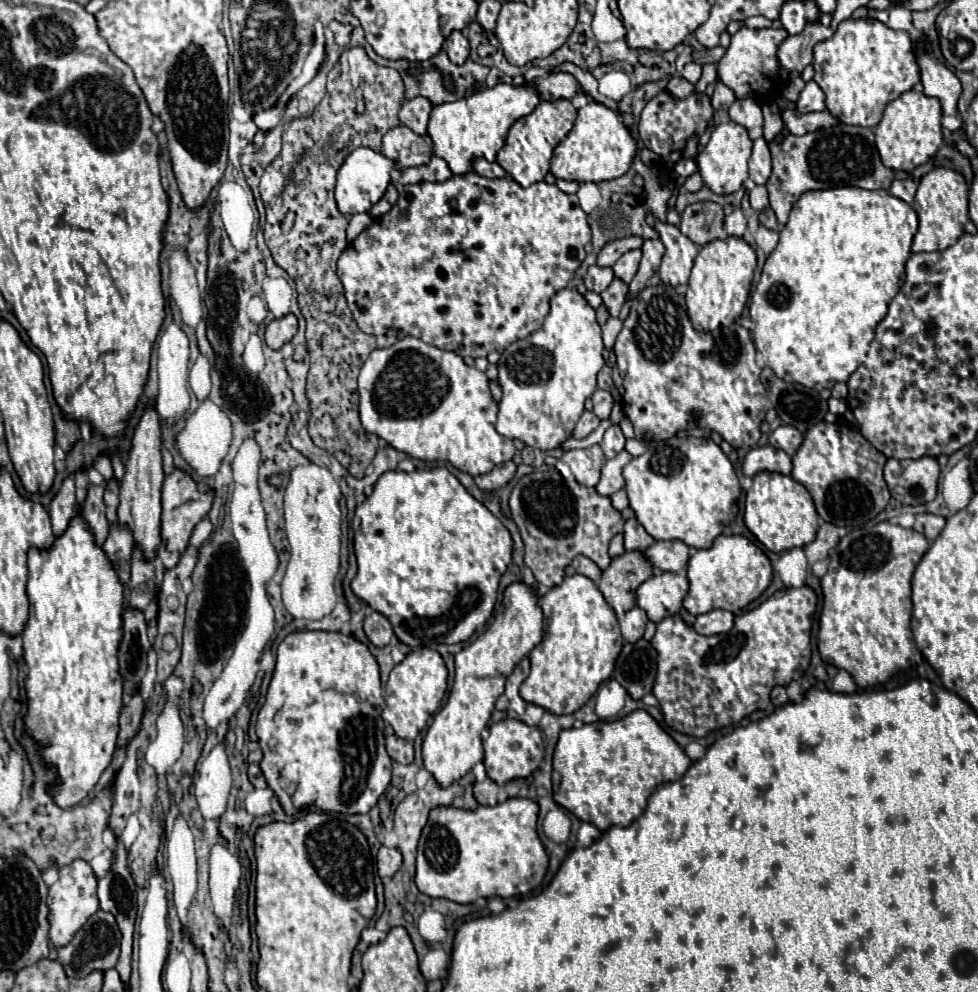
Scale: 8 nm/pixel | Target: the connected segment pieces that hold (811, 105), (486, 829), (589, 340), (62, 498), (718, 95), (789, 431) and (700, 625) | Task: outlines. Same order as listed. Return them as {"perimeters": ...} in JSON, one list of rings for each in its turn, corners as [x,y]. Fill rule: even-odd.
{"perimeters":[[[[809,81],[805,89],[799,95],[797,101],[797,111],[799,113],[811,113],[811,111],[825,111],[825,93],[815,81]]],[[[513,797],[505,803],[485,807],[479,805],[473,811],[457,809],[453,805],[439,805],[429,813],[429,821],[423,827],[417,851],[417,873],[415,885],[421,893],[429,897],[445,897],[455,903],[473,903],[479,897],[515,897],[525,895],[541,885],[547,867],[549,855],[537,833],[537,813],[539,805],[533,799]]],[[[573,287],[561,289],[551,299],[551,311],[541,329],[501,353],[497,369],[503,399],[499,403],[497,431],[541,451],[561,447],[571,437],[585,399],[597,389],[595,377],[605,365],[601,353],[603,341],[595,311]]],[[[69,473],[59,491],[55,493],[53,501],[49,503],[49,515],[51,515],[51,523],[53,523],[53,533],[61,535],[61,531],[65,531],[69,519],[75,515],[75,481],[73,481],[73,473]]],[[[717,81],[717,83],[715,83],[713,97],[711,97],[713,109],[715,109],[715,111],[727,111],[733,101],[735,101],[735,93],[733,93],[727,85],[723,85],[721,81]]],[[[783,425],[769,435],[769,445],[785,451],[787,455],[793,455],[801,443],[803,443],[803,433],[789,425]]],[[[713,609],[709,613],[697,615],[697,621],[693,623],[693,629],[701,635],[727,633],[731,627],[733,627],[733,615],[723,609]]]]}

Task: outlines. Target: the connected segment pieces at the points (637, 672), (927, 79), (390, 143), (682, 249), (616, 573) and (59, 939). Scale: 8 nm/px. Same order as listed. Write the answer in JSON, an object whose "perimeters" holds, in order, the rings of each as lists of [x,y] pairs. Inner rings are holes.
{"perimeters":[[[[645,639],[625,643],[615,665],[613,679],[617,679],[633,699],[651,693],[657,673],[657,651]]],[[[921,41],[917,47],[923,49],[923,53],[917,53],[917,63],[921,67],[921,83],[925,87],[925,95],[937,97],[945,115],[957,115],[957,99],[961,95],[959,79],[947,67],[937,63],[935,55],[927,51],[925,41]]],[[[397,125],[383,135],[381,153],[395,163],[397,171],[427,165],[433,155],[429,135],[417,135],[405,125]]],[[[659,223],[655,229],[665,247],[661,267],[659,267],[661,281],[669,283],[671,287],[687,283],[693,261],[699,253],[697,245],[691,239],[687,239],[677,227],[669,223]]],[[[641,551],[623,553],[619,557],[613,557],[611,565],[603,571],[599,581],[599,591],[613,607],[617,617],[621,617],[635,605],[633,585],[637,589],[637,585],[645,583],[653,575],[655,575],[655,567]]],[[[77,859],[71,865],[65,865],[59,869],[59,879],[49,887],[49,945],[55,949],[65,947],[75,933],[85,925],[85,921],[99,909],[97,899],[97,879],[93,875],[93,869],[83,861]]]]}

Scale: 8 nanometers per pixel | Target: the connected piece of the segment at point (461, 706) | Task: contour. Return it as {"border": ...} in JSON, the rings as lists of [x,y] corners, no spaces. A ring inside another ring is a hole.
{"border":[[[515,581],[503,591],[503,603],[493,625],[455,655],[455,681],[449,691],[449,699],[435,713],[433,723],[423,739],[425,767],[443,787],[459,781],[467,771],[473,769],[475,763],[483,761],[481,731],[487,727],[495,709],[495,701],[505,689],[507,675],[523,657],[531,653],[533,647],[541,643],[541,637],[543,613],[539,607],[537,589]]]}

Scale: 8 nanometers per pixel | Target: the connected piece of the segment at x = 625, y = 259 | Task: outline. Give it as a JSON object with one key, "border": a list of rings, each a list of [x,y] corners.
{"border":[[[633,249],[629,253],[625,253],[615,265],[613,265],[613,271],[619,279],[623,279],[625,283],[629,283],[633,279],[633,275],[637,273],[637,267],[639,267],[639,261],[641,261],[641,251],[639,249]]]}

